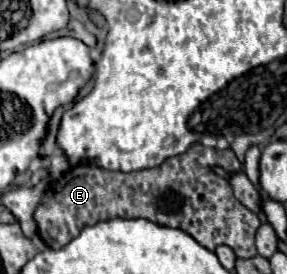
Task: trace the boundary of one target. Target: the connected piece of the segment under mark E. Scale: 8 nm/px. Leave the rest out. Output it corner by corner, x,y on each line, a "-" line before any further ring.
195,144
183,156
173,156
159,168
149,168
147,172
125,174
107,172
99,166
75,166
47,186
35,210
37,234
49,248
63,248
83,226
111,218
145,218
159,226
187,232
211,252
225,244
237,258
253,258
257,256
255,232
261,226
261,218
233,196
229,180
215,172
217,166
227,172
241,172
233,150
207,148
203,144

